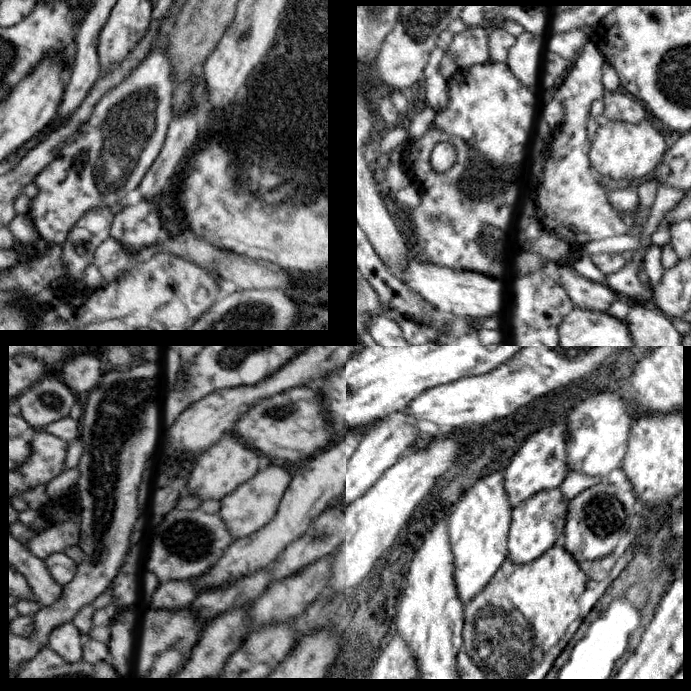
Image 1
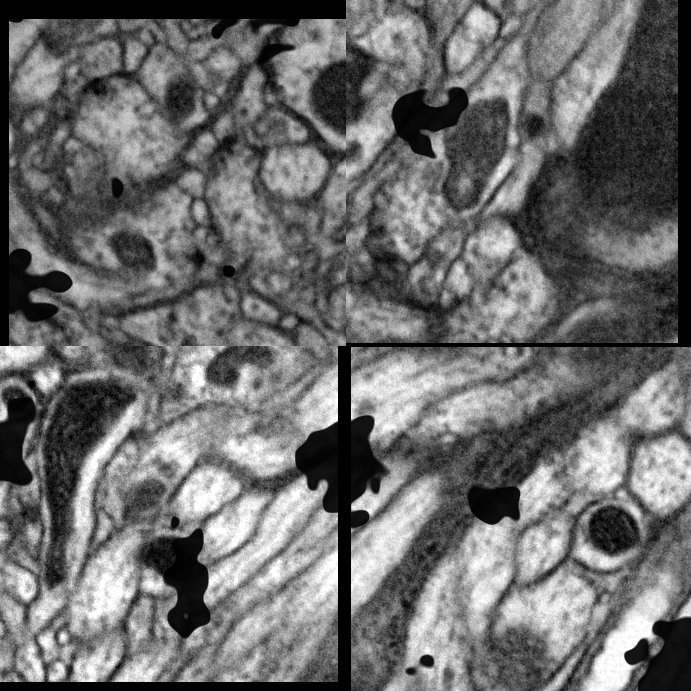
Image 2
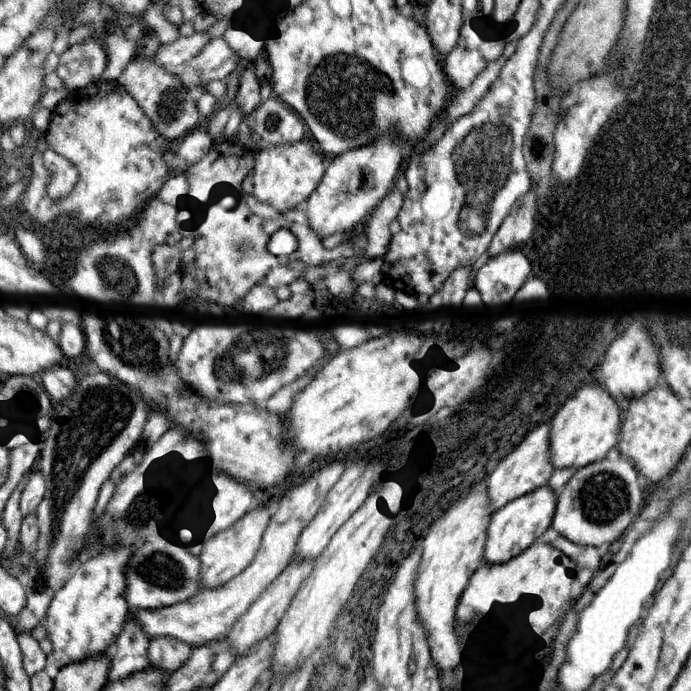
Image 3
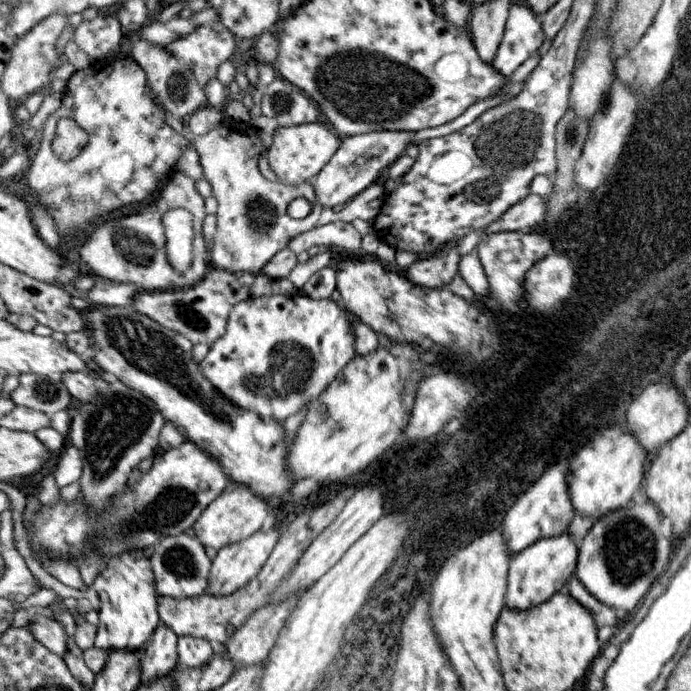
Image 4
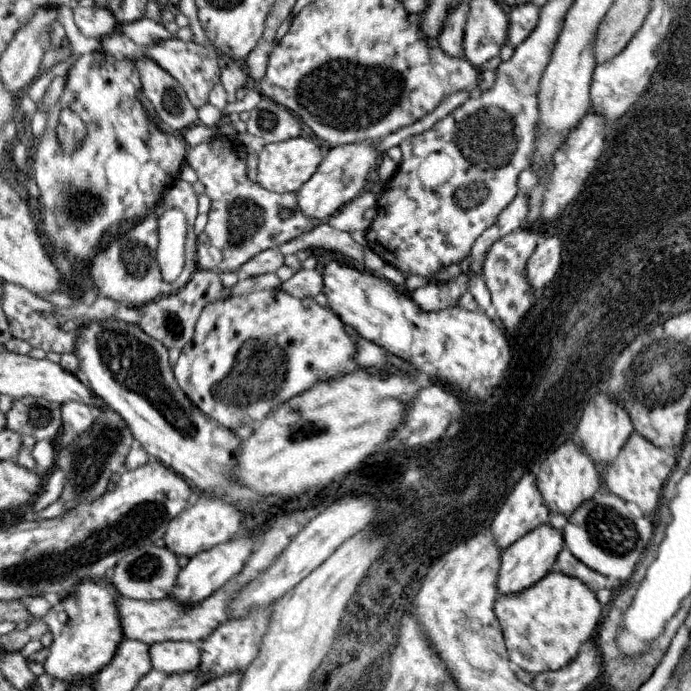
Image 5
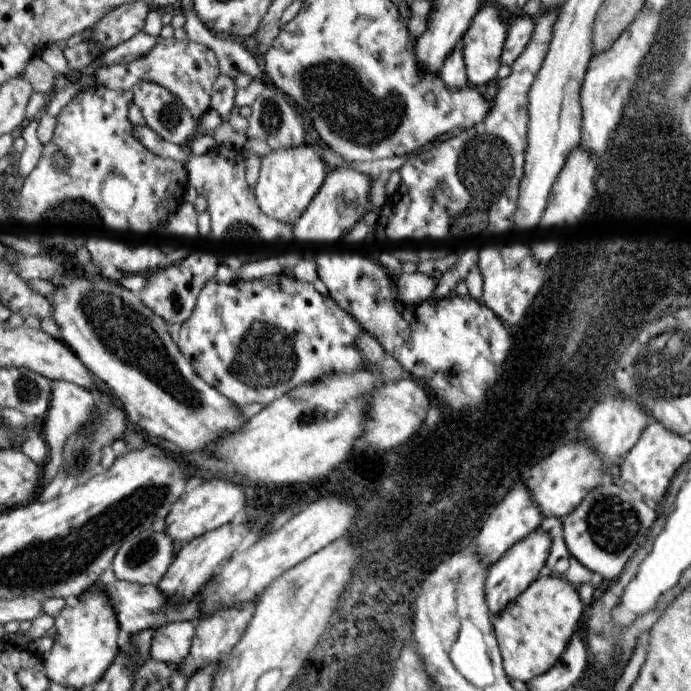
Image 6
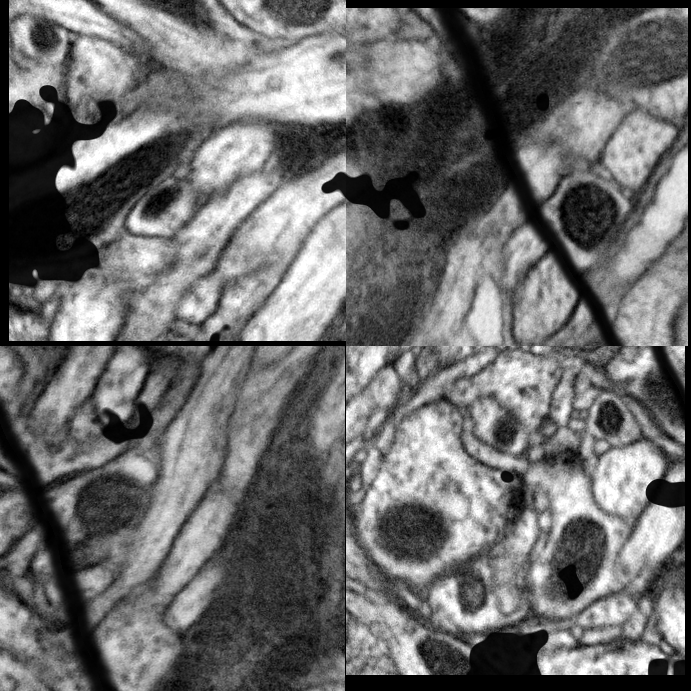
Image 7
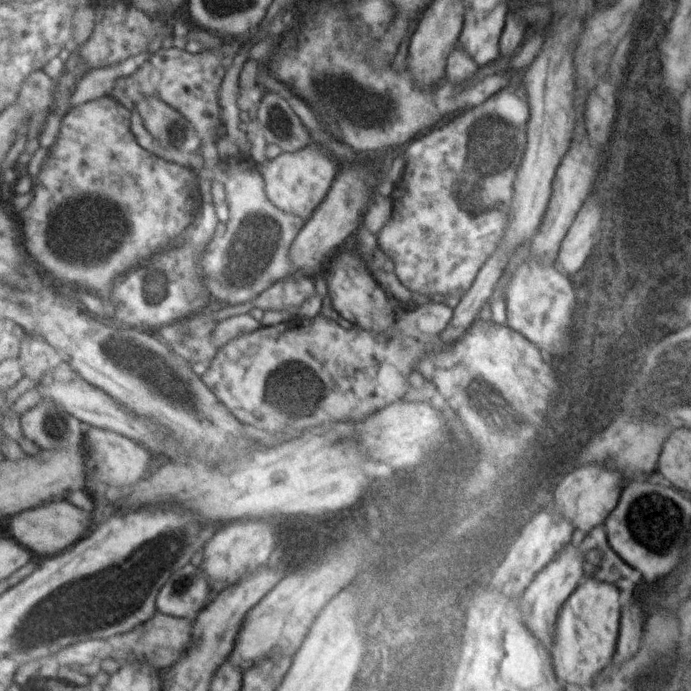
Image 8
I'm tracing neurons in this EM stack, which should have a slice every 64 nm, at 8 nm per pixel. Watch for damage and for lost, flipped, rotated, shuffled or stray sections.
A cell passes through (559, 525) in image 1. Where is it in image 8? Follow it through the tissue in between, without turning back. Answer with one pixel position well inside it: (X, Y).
(542, 607)

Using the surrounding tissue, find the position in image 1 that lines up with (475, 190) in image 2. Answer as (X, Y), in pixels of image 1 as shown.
(122, 177)

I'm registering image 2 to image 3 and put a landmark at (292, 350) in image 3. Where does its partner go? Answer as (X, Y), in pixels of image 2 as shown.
(285, 359)

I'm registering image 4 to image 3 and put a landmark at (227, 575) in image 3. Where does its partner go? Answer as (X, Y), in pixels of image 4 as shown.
(242, 579)

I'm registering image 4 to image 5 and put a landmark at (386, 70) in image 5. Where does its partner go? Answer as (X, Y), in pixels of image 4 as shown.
(417, 78)

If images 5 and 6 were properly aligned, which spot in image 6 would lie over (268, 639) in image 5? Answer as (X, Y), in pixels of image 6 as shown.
(262, 616)

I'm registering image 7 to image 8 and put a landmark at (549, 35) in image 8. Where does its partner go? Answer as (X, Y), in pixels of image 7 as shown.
(194, 395)

